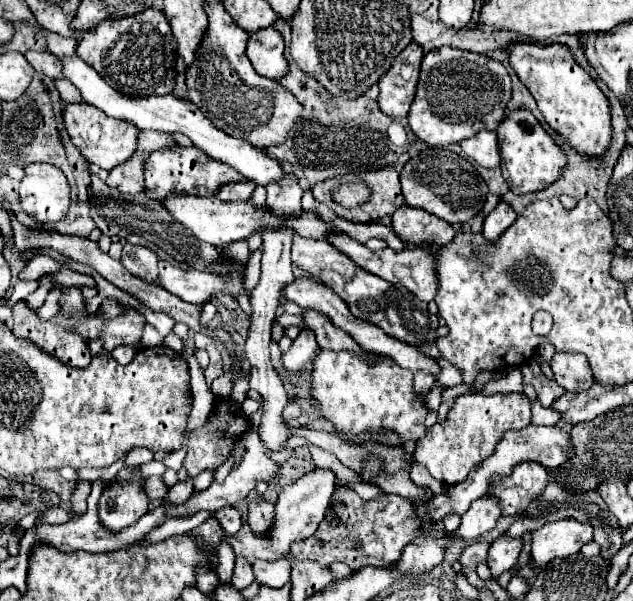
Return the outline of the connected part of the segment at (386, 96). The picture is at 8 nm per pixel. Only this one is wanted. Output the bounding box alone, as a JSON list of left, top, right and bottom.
[377,42,423,120]

